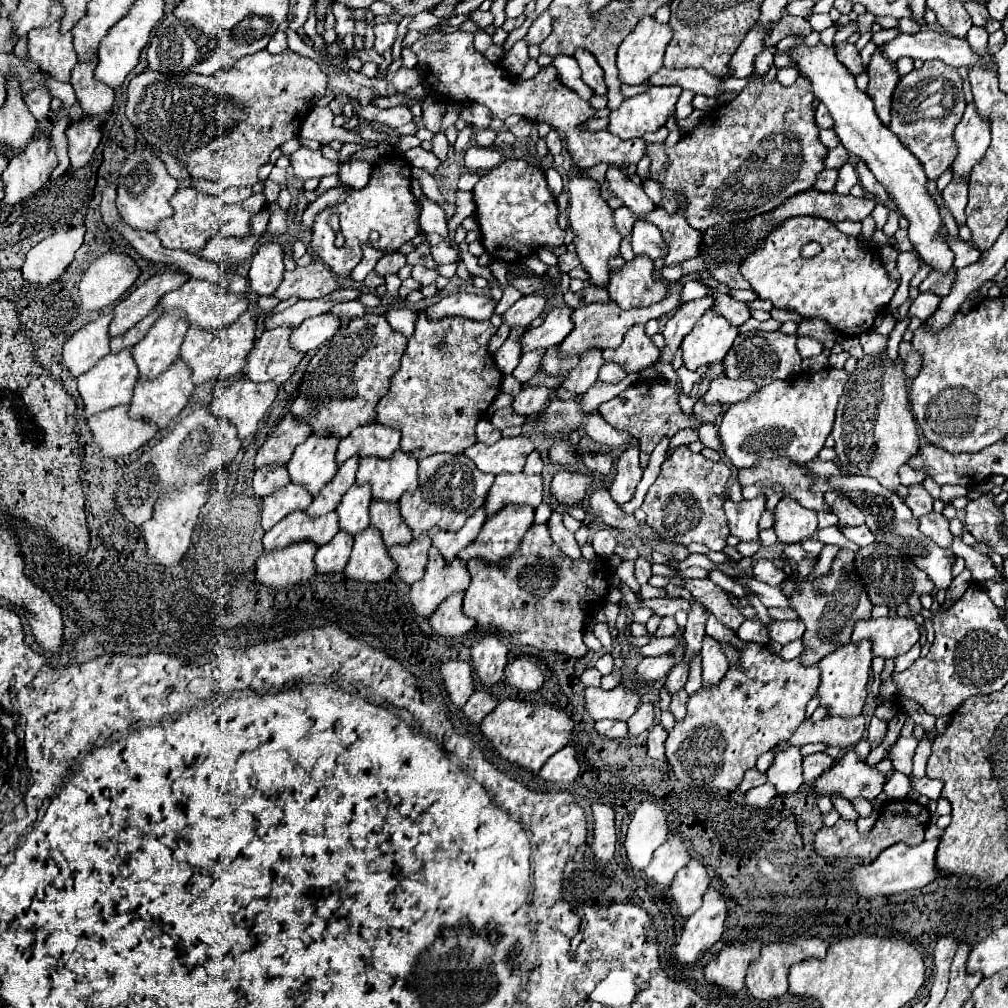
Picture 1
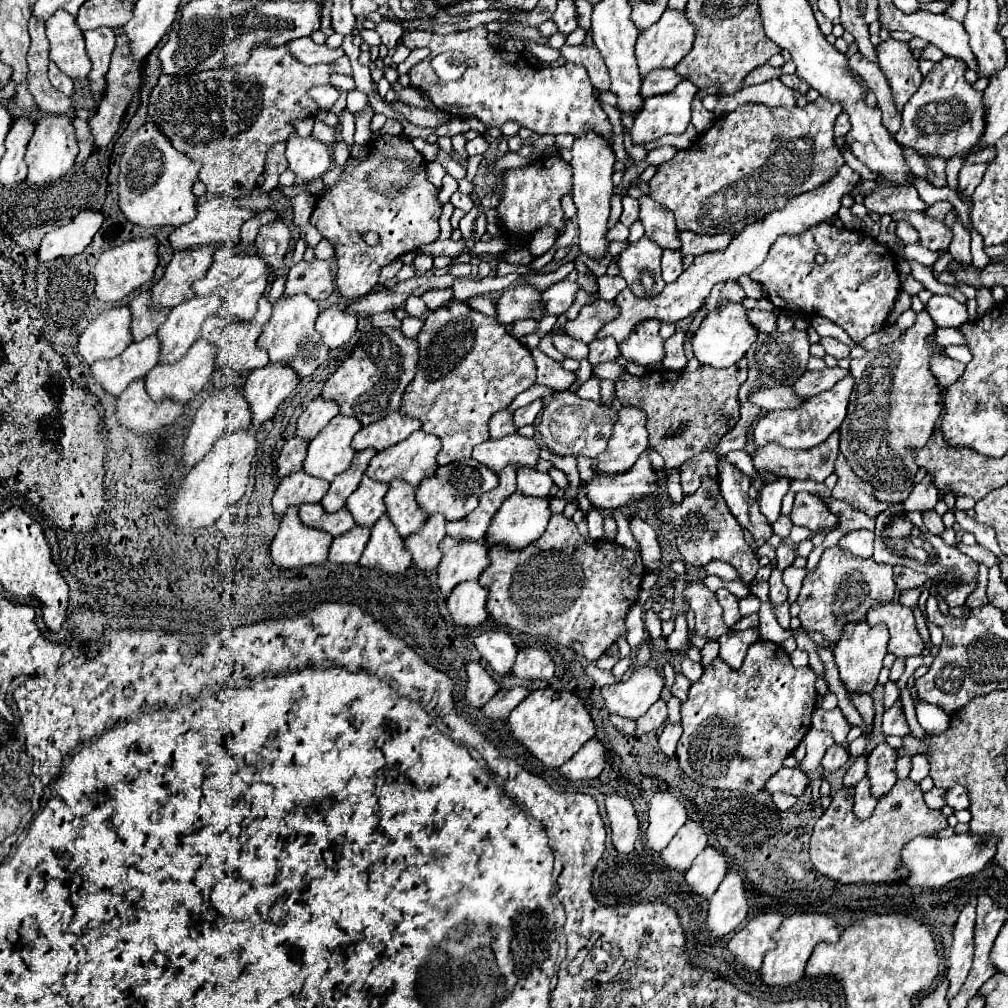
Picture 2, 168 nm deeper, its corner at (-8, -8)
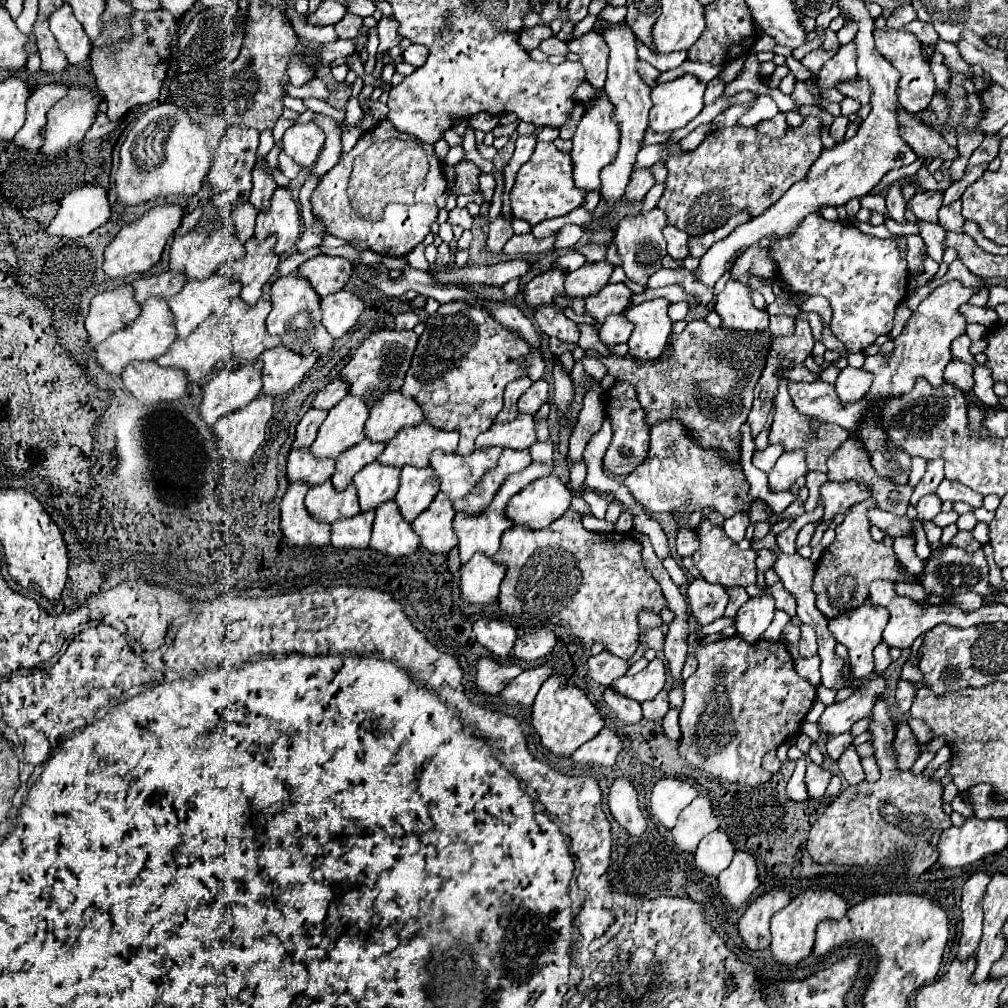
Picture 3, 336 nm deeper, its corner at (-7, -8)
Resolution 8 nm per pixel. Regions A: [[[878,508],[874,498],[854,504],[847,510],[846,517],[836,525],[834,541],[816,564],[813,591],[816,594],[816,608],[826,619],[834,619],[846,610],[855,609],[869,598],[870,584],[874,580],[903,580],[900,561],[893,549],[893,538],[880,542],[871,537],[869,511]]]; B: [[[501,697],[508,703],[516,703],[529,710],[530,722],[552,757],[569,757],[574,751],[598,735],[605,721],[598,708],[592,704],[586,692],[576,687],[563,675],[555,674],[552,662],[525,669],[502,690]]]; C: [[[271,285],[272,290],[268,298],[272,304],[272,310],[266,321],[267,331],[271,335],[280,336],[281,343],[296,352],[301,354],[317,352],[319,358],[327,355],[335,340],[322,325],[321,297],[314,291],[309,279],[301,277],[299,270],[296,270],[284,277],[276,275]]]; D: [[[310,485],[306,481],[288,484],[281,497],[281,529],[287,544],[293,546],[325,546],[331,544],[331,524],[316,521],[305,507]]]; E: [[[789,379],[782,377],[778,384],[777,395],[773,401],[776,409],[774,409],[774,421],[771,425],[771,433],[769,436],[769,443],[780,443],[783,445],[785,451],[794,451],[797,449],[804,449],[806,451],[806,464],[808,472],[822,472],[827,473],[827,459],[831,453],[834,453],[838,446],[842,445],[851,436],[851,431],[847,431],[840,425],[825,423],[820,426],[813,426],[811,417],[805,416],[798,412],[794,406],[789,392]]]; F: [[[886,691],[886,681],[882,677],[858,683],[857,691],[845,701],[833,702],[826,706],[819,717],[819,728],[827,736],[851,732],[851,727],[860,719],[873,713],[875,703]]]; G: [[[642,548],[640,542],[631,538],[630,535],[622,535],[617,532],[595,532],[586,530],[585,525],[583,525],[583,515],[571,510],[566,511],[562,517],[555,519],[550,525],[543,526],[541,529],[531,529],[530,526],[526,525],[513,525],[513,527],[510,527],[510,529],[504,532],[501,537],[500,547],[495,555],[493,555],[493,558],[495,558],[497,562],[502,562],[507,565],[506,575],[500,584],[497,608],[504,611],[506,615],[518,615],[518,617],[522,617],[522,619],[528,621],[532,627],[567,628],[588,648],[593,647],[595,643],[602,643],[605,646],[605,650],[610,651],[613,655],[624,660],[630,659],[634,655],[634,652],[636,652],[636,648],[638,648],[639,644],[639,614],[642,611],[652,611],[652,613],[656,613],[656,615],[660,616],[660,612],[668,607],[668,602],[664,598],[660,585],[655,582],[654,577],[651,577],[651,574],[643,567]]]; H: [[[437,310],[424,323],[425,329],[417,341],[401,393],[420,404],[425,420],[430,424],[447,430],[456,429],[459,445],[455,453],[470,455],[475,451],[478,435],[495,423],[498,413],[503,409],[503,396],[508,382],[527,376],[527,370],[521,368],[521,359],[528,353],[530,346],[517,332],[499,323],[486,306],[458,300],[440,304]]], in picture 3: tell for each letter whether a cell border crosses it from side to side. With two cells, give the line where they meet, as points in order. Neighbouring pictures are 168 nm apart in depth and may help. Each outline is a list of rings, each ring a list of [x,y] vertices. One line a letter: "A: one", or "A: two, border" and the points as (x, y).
A: one
B: two, border (554, 674), (539, 687), (529, 710)
C: one
D: one
E: one
F: one
G: one
H: one

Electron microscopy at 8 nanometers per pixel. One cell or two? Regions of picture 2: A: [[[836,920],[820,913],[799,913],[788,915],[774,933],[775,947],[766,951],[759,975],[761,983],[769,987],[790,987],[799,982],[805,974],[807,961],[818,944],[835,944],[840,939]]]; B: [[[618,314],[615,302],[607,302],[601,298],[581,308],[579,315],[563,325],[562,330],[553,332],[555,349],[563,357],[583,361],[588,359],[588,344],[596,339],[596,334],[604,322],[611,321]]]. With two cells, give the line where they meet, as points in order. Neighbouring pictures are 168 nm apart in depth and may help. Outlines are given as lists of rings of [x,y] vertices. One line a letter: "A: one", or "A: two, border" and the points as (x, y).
A: one
B: two, border (561, 332), (574, 338), (587, 344)

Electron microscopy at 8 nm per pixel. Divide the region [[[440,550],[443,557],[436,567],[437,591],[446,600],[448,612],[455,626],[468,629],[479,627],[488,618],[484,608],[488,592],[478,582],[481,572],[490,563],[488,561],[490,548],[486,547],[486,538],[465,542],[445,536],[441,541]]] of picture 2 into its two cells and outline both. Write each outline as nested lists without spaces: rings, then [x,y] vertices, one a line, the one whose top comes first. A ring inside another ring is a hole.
[[[445,536],[440,544],[442,559],[437,568],[436,588],[448,600],[457,585],[478,581],[481,572],[489,565],[486,538],[479,541],[459,541]]]
[[[478,581],[457,585],[446,600],[448,612],[458,628],[479,627],[488,618],[484,604],[488,592]]]

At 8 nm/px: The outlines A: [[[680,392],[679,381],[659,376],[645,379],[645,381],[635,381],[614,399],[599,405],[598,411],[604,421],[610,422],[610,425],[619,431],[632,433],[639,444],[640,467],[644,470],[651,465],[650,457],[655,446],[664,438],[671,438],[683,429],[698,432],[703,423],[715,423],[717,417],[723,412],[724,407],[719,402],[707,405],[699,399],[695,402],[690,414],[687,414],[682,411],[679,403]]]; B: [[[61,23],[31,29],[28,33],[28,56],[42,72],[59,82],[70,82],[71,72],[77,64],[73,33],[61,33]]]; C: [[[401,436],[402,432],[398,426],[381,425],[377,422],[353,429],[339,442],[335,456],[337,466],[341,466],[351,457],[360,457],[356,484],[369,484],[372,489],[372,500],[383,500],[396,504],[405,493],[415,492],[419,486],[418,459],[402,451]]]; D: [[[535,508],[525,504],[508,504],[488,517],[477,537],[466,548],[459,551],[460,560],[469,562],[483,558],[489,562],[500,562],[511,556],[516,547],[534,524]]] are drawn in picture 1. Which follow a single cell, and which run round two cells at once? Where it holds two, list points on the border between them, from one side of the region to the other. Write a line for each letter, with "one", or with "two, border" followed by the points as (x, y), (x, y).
A: one
B: one
C: two, border (399, 448), (391, 456), (383, 458), (378, 456), (362, 456), (360, 458)
D: one

